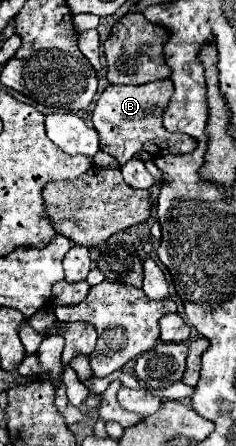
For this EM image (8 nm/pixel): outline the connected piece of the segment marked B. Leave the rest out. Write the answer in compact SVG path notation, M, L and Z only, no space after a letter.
M169 78L141 86L107 86L105 92L99 96L91 116L93 128L99 134L99 150L113 156L119 162L119 166L129 162L141 150L153 156L193 152L197 144L191 136L167 132L161 122L163 110L167 108L171 94L173 94L173 82Z

